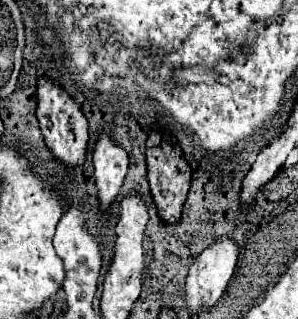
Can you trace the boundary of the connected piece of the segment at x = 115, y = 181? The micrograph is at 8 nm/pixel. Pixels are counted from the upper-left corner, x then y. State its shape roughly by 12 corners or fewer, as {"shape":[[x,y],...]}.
{"shape":[[107,133],[93,153],[97,205],[107,215],[129,159]]}

